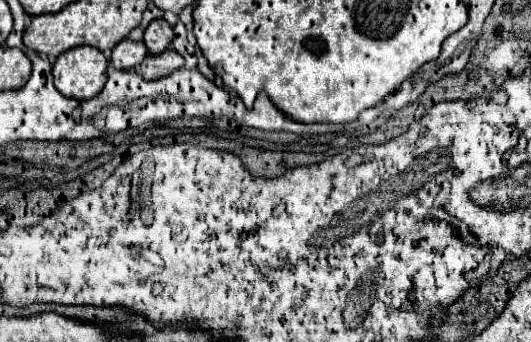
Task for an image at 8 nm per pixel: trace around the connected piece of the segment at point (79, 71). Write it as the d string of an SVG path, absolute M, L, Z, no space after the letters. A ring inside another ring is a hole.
M73 47L61 53L53 65L55 87L65 97L89 99L107 81L107 59L93 47Z

